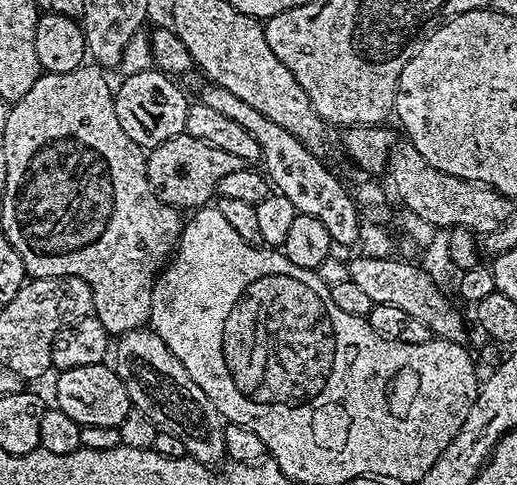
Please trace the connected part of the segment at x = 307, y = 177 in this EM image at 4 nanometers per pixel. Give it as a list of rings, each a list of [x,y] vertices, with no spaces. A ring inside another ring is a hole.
[[[208,80],[202,81],[201,91],[195,96],[196,101],[207,105],[212,111],[227,116],[227,120],[236,120],[255,136],[255,144],[259,144],[261,153],[260,165],[263,167],[263,173],[269,179],[272,189],[276,193],[287,196],[291,204],[295,204],[298,214],[315,216],[315,220],[323,220],[323,228],[331,232],[331,240],[338,247],[358,245],[358,238],[363,223],[362,217],[359,218],[359,207],[355,201],[354,195],[321,163],[322,159],[308,150],[305,145],[287,128],[279,128],[275,120],[263,116],[263,112],[258,112],[256,108],[251,108],[251,104],[246,104],[239,100],[239,96],[227,92],[219,84]]]

